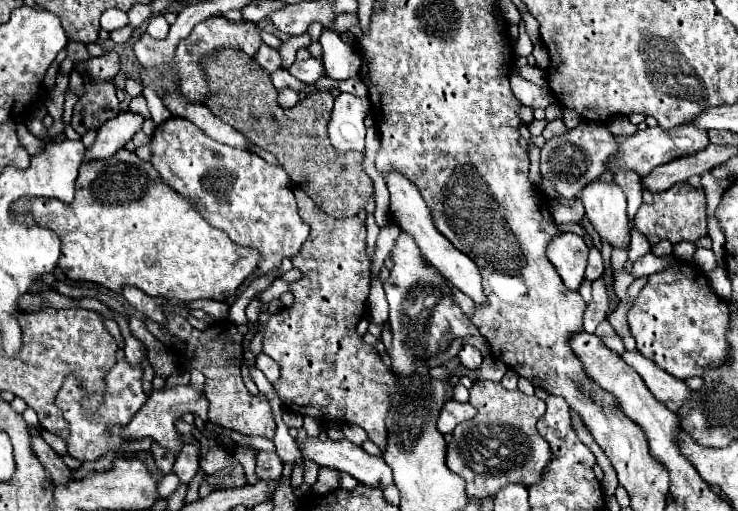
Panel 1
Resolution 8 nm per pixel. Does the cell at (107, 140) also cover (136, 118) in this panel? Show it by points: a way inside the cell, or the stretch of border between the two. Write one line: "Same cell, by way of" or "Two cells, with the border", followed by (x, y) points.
Same cell, by way of (122, 128)

